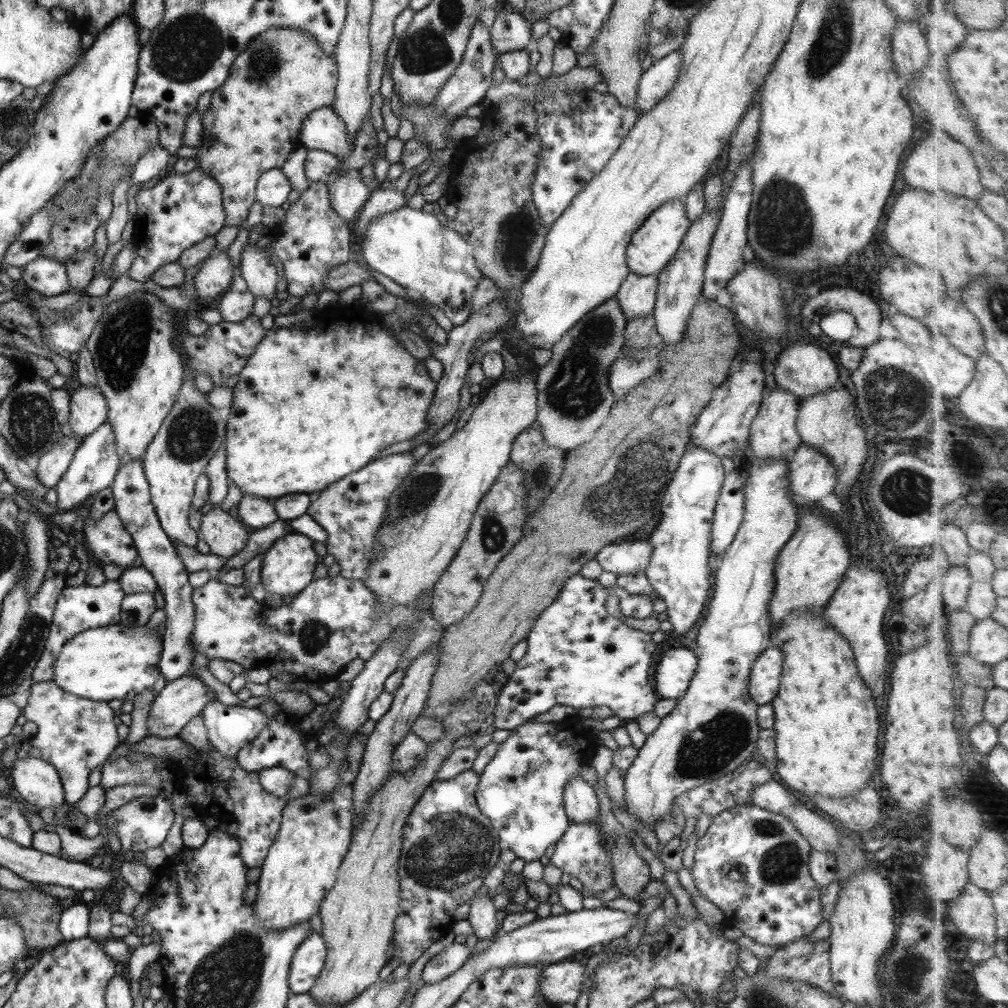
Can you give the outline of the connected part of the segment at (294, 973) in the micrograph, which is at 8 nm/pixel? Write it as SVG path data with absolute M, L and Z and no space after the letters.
M314 931L302 940L292 955L287 978L290 995L307 993L318 978L326 957L325 944Z

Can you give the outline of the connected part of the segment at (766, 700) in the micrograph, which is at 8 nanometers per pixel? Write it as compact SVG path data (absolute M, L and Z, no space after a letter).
M770 645L751 665L747 692L756 705L770 704L779 691L779 679L783 669L783 655Z

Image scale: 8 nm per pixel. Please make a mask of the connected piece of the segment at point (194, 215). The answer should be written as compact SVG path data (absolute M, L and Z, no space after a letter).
M192 169L187 173L169 172L161 179L155 180L144 188L139 188L137 194L130 195L137 209L135 210L134 229L132 238L135 240L135 259L127 271L127 276L135 282L145 282L147 278L165 264L177 261L177 258L185 249L203 241L205 237L213 237L218 230L224 226L225 213L221 202L221 189L217 181L203 172L201 169Z

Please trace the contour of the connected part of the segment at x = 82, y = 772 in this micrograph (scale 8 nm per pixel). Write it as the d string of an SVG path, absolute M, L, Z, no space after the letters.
M33 681L21 714L29 722L36 724L37 732L33 737L21 740L16 758L40 758L51 764L62 781L64 800L76 803L89 788L89 772L100 770L103 762L119 744L116 725L113 723L114 710L106 702L95 702L63 692L53 681Z

